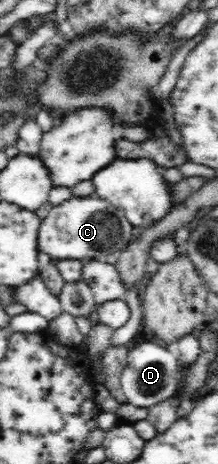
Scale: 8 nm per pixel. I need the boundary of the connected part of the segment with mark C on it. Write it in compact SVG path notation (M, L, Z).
M73 196L63 201L41 219L35 239L35 250L52 260L80 260L89 258L104 261L110 254L119 254L133 241L133 225L110 203L95 196Z

